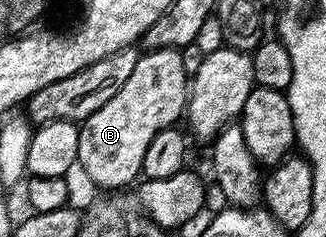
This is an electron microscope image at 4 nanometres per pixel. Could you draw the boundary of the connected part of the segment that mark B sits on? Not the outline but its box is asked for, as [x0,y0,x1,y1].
[76,49,190,191]

